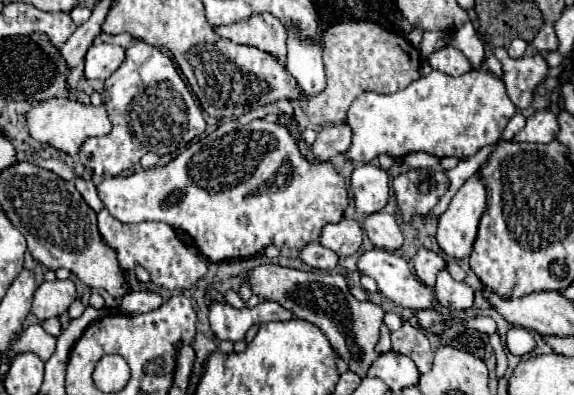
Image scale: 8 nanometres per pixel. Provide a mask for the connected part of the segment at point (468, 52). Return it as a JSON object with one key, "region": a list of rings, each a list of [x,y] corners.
{"region":[[[470,21],[464,23],[464,27],[450,37],[448,45],[456,47],[472,63],[472,69],[480,69],[482,67],[482,61],[484,61],[484,43],[478,37],[478,33],[474,33],[474,27],[472,27]]]}

